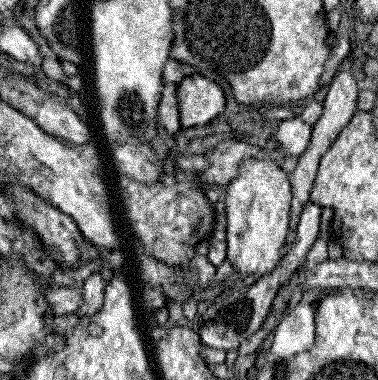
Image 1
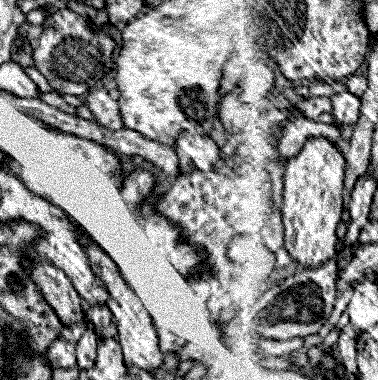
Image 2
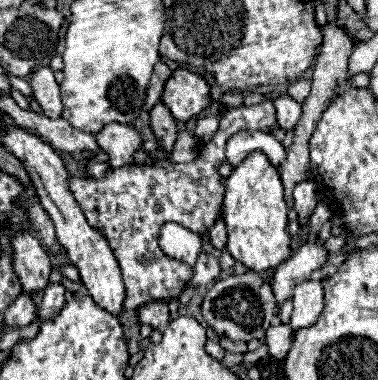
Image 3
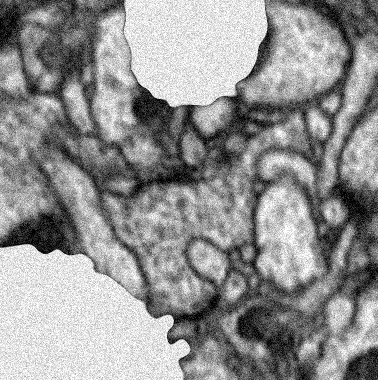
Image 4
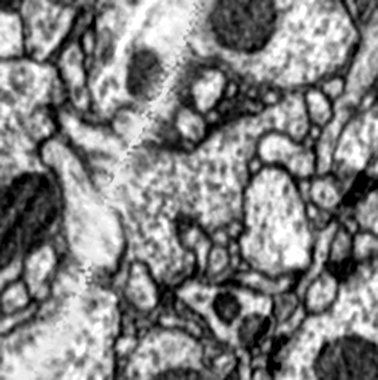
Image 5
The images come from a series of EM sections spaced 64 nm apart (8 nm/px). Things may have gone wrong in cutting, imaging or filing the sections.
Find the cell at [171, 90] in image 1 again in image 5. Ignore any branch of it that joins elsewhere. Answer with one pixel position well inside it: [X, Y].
[190, 125]

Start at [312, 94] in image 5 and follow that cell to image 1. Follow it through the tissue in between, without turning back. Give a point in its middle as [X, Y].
[291, 138]

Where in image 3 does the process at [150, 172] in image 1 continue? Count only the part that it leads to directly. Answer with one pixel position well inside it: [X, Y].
[122, 142]

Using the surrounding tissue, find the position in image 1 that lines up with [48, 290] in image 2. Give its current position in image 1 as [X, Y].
[49, 235]

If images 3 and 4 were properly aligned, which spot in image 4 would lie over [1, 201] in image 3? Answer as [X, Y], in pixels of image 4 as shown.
[30, 217]

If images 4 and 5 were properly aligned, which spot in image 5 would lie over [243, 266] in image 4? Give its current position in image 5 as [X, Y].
[227, 242]

